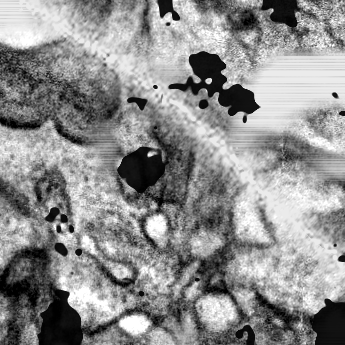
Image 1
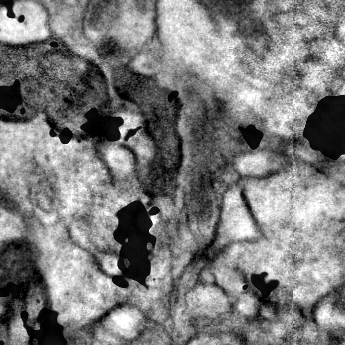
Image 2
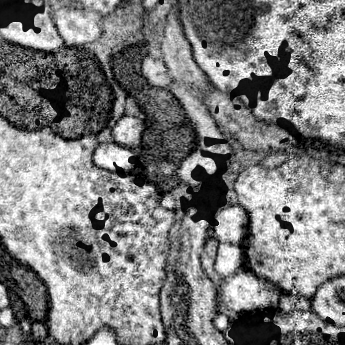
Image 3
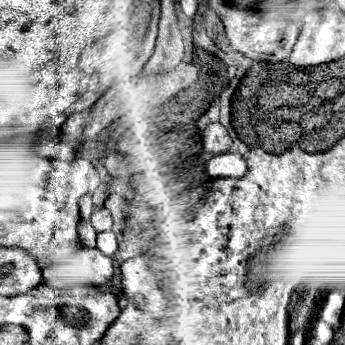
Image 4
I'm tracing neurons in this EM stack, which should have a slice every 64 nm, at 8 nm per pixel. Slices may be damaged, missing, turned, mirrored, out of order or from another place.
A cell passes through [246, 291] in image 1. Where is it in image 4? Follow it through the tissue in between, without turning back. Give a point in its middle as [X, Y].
[106, 244]

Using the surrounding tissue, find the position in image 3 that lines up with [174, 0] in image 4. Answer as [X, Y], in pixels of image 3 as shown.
[168, 0]

